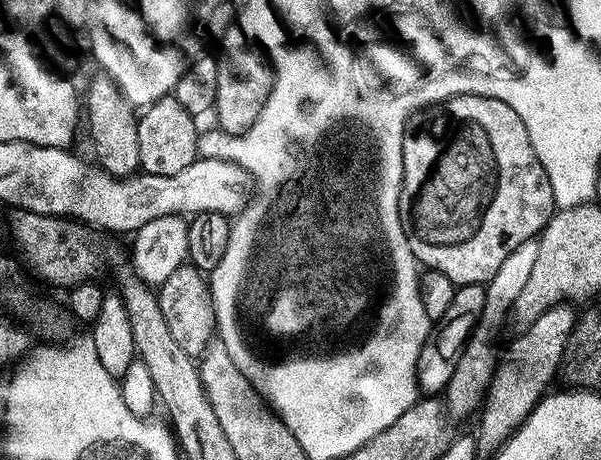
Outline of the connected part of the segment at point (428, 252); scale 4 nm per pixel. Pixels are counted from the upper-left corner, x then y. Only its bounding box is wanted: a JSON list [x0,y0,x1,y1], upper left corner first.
[396,91,556,286]

